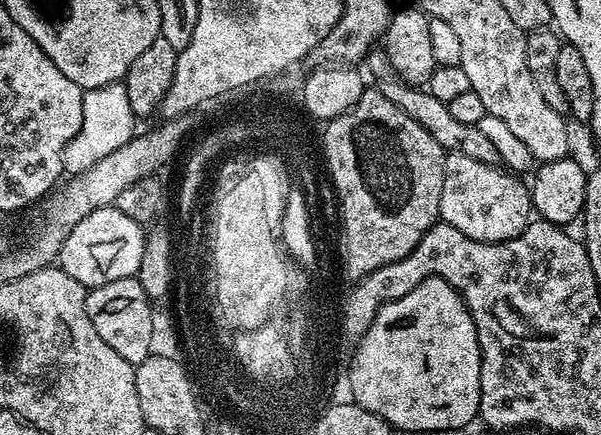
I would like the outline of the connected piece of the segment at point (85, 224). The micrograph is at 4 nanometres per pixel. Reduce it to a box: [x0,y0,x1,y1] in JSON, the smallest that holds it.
[60,207,145,287]

